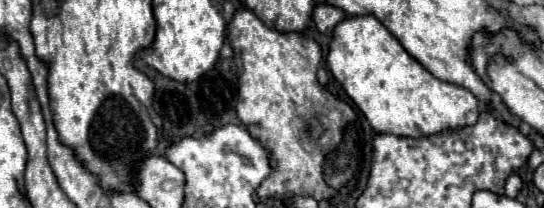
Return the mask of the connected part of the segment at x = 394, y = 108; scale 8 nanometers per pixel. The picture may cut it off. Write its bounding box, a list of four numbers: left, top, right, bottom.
[328,16,480,138]

